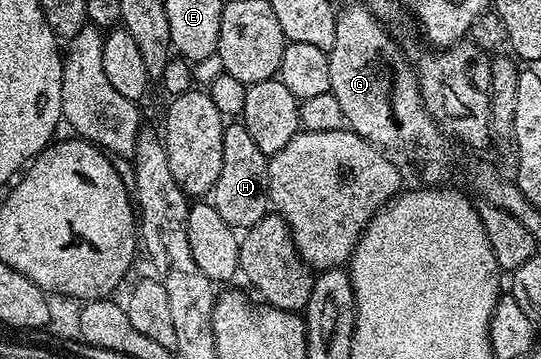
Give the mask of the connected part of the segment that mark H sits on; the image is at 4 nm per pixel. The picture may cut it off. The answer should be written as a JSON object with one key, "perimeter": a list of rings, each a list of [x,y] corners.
{"perimeter":[[[231,122],[224,127],[221,138],[221,174],[215,187],[209,193],[209,202],[236,230],[257,226],[261,218],[269,215],[271,195],[269,194],[269,157],[257,147],[257,142],[245,130],[242,122]]]}

